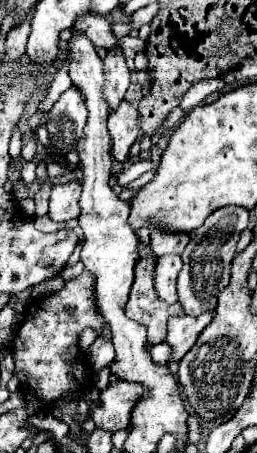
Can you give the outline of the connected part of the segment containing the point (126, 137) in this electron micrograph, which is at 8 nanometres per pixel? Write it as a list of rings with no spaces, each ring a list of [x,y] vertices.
[[[121,100],[121,104],[109,112],[109,134],[111,134],[111,152],[113,158],[125,162],[129,158],[131,144],[139,138],[139,110],[131,102]]]

